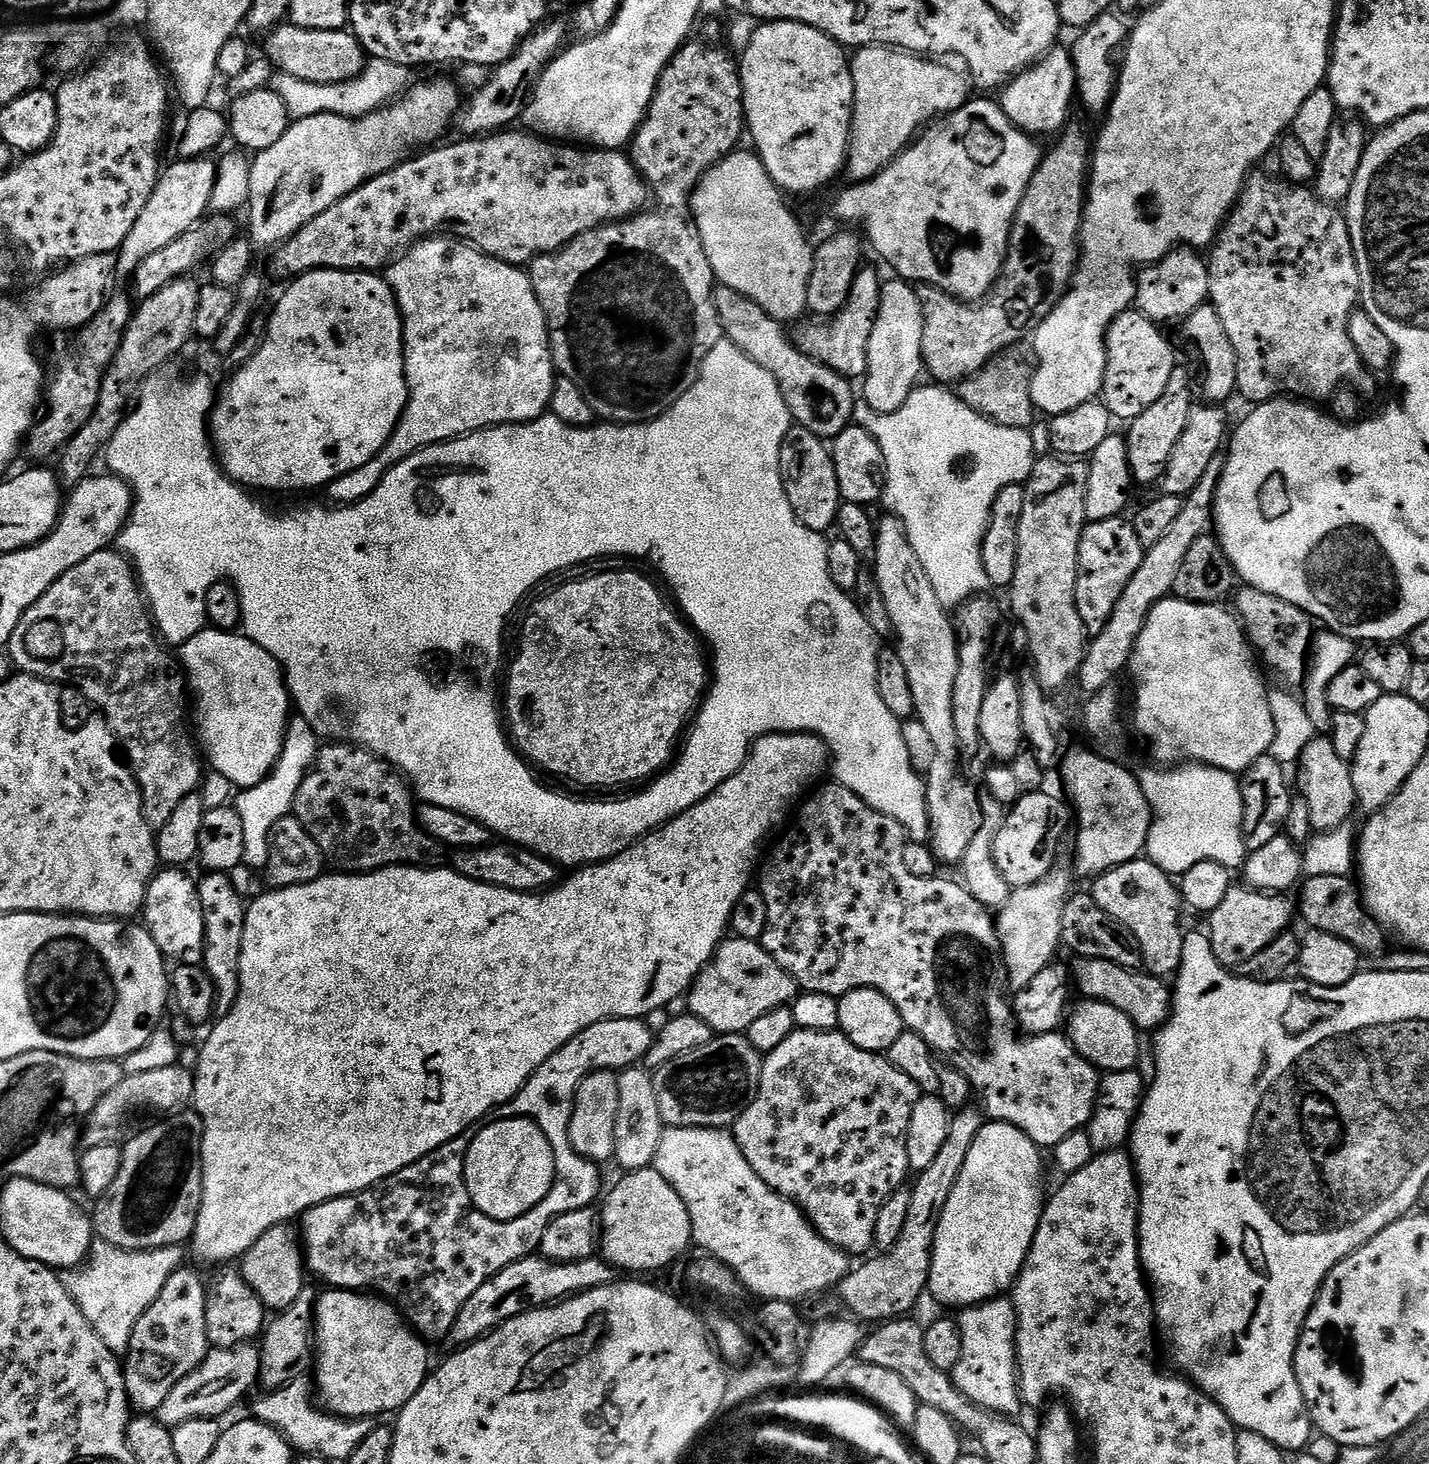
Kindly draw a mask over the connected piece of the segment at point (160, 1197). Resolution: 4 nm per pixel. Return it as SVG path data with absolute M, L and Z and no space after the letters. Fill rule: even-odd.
M181 1110L161 1120L164 1121L146 1129L137 1140L129 1139L123 1145L118 1178L95 1201L96 1213L90 1216L99 1239L131 1252L187 1245L196 1231L204 1193L200 1118L195 1111Z

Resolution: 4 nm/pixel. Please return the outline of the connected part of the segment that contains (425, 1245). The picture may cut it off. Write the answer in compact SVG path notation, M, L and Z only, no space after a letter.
M614 1018L594 1022L594 1026L586 1026L582 1034L574 1034L562 1050L558 1050L522 1086L522 1090L509 1104L500 1105L500 1114L514 1114L516 1122L522 1118L532 1124L538 1132L542 1132L554 1154L554 1168L558 1170L558 1182L550 1192L548 1200L540 1208L536 1208L530 1218L522 1222L514 1222L510 1226L500 1224L496 1218L484 1214L472 1202L472 1192L468 1184L468 1138L472 1138L471 1124L458 1138L446 1142L438 1150L426 1154L417 1164L411 1164L394 1174L376 1188L367 1188L354 1196L339 1196L333 1200L322 1202L308 1209L302 1217L302 1247L304 1259L309 1273L312 1272L328 1284L332 1290L359 1292L367 1290L396 1305L405 1321L425 1341L443 1341L454 1326L454 1318L470 1302L470 1294L482 1286L494 1274L498 1274L506 1266L519 1260L527 1260L539 1249L542 1234L546 1234L546 1226L554 1222L562 1214L570 1214L570 1210L593 1207L600 1192L600 1172L595 1163L579 1156L572 1148L568 1131L572 1117L572 1103L576 1100L576 1091L591 1072L621 1073L625 1068L639 1065L650 1050L653 1029L648 1029L643 1019Z

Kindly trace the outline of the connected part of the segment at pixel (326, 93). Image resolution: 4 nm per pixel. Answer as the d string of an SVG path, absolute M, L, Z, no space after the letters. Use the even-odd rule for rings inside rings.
M371 57L364 65L363 71L353 80L336 84L312 84L301 79L291 78L284 73L275 73L269 87L282 98L291 119L312 117L316 113L332 112L335 116L356 119L376 112L393 100L402 96L414 83L413 69L398 66L385 59Z

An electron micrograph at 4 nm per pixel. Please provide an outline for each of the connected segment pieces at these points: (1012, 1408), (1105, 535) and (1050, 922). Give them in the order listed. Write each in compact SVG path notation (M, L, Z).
M997 1298L965 1308L959 1313L958 1323L962 1334L962 1358L950 1374L970 1403L997 1414L1016 1414L1022 1408L1018 1391L1018 1373L1014 1363L1016 1346L1016 1311L1011 1299Z
M1115 516L1106 522L1085 523L1078 542L1076 605L1089 637L1097 636L1106 626L1110 614L1114 614L1122 590L1126 590L1138 566L1142 566L1145 551L1142 542L1138 542L1138 534L1134 534L1134 526L1127 519Z
M1061 866L1053 867L1036 884L1013 888L1008 893L1006 906L995 917L996 937L1000 943L1000 958L1004 961L1006 984L1013 993L1021 992L1036 975L1042 974L1055 960L1062 945L1062 912L1068 901L1068 872Z

